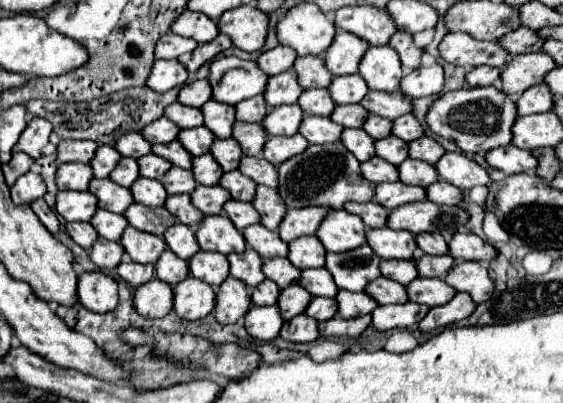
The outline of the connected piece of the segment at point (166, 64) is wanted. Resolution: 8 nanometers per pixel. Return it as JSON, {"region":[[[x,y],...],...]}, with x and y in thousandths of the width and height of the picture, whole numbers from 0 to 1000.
{"region":[[[314,146],[304,151],[279,151],[272,161],[272,181],[265,186],[261,216],[268,216],[279,231],[293,231],[314,211],[325,211],[332,201],[332,171]]]}

